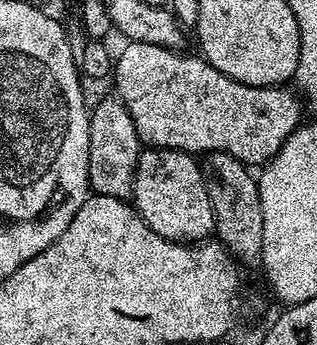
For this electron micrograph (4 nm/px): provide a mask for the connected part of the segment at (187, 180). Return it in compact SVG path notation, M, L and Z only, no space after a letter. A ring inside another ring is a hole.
M144 147L135 167L133 207L139 217L166 240L203 242L214 233L215 219L205 190L200 161L190 152Z

